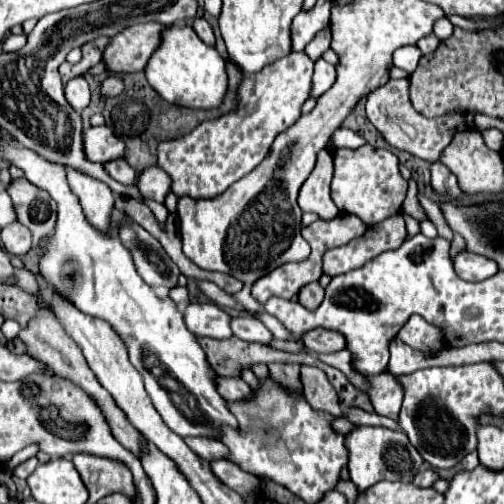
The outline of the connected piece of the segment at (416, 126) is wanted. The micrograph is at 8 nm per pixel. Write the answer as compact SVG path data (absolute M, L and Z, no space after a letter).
M408 78L390 79L386 86L376 88L366 102L366 114L368 120L378 128L378 132L384 136L384 140L404 150L416 158L422 158L426 162L436 162L446 144L454 138L458 130L478 130L474 126L474 114L452 114L452 116L440 116L440 118L426 118L418 114L410 102L410 81Z

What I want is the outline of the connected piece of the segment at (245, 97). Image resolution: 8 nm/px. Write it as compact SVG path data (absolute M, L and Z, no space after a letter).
M290 52L286 58L280 58L278 62L266 66L256 74L248 74L242 80L238 90L236 112L220 116L218 120L212 122L202 122L194 132L182 138L160 142L158 164L172 178L172 192L176 196L190 196L190 198L214 198L214 194L222 194L232 182L252 172L268 154L276 134L280 134L300 118L302 104L310 98L312 74L314 74L314 62L304 52Z

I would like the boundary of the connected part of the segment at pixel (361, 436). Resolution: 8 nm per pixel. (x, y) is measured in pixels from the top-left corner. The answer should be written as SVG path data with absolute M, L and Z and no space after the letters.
M354 426L354 430L346 434L346 448L350 450L350 478L358 486L358 490L366 490L380 480L412 482L412 478L424 464L422 456L418 454L418 450L414 450L414 446L410 446L410 440L404 432L396 432L382 426Z

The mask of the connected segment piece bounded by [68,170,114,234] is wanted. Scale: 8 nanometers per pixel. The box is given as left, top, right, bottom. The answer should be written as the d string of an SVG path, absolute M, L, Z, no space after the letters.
M68 170L68 186L78 196L86 220L96 230L102 230L102 234L110 234L110 220L114 210L112 190L104 182L98 182L76 170Z

